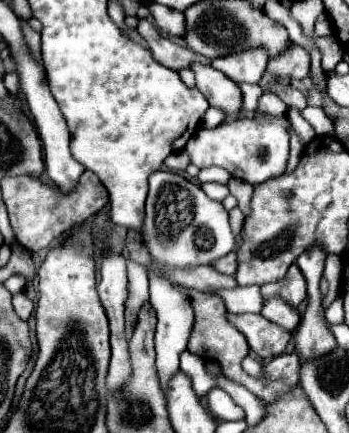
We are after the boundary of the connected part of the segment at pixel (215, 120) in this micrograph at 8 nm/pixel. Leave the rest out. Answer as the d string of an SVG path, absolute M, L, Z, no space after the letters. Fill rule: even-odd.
M210 107L206 111L206 115L202 117L202 127L214 127L214 125L220 125L224 121L226 113L222 109L216 109L216 107Z

